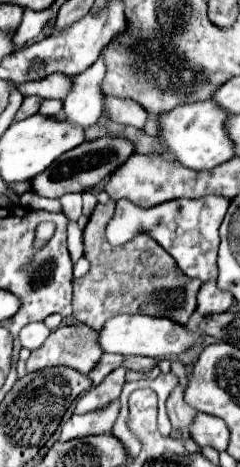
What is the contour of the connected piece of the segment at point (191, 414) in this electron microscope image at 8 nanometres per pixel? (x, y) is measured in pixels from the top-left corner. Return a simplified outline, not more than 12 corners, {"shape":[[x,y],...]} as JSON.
{"shape":[[177,385],[167,401],[171,425],[187,435],[197,411]]}

